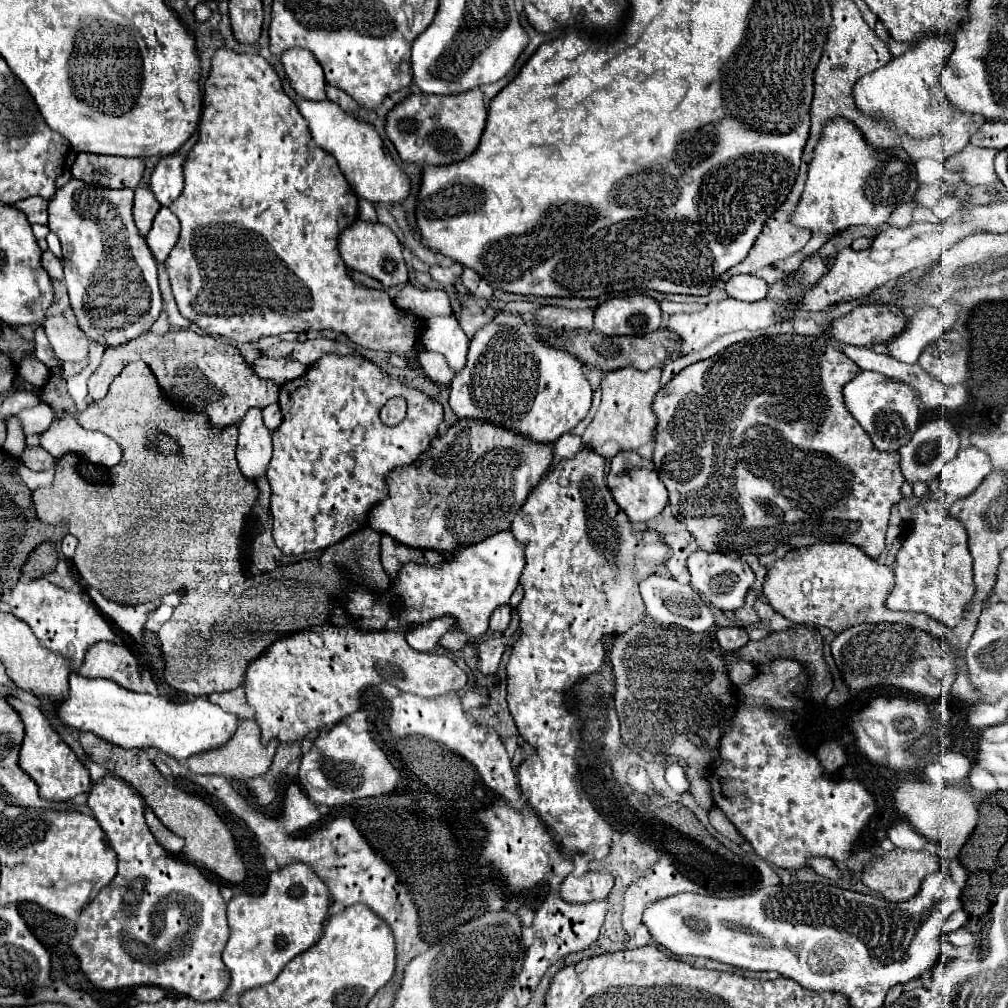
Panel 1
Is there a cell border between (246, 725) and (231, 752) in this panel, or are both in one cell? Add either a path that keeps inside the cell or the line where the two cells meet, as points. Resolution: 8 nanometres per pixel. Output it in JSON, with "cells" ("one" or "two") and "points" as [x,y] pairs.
{"cells":"one","points":[[238,739]]}

